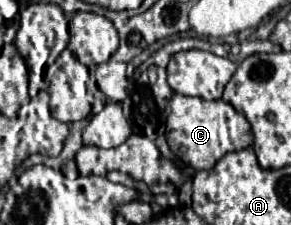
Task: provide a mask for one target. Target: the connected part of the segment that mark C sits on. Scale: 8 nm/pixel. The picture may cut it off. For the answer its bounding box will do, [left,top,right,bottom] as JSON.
[165,94,253,170]

